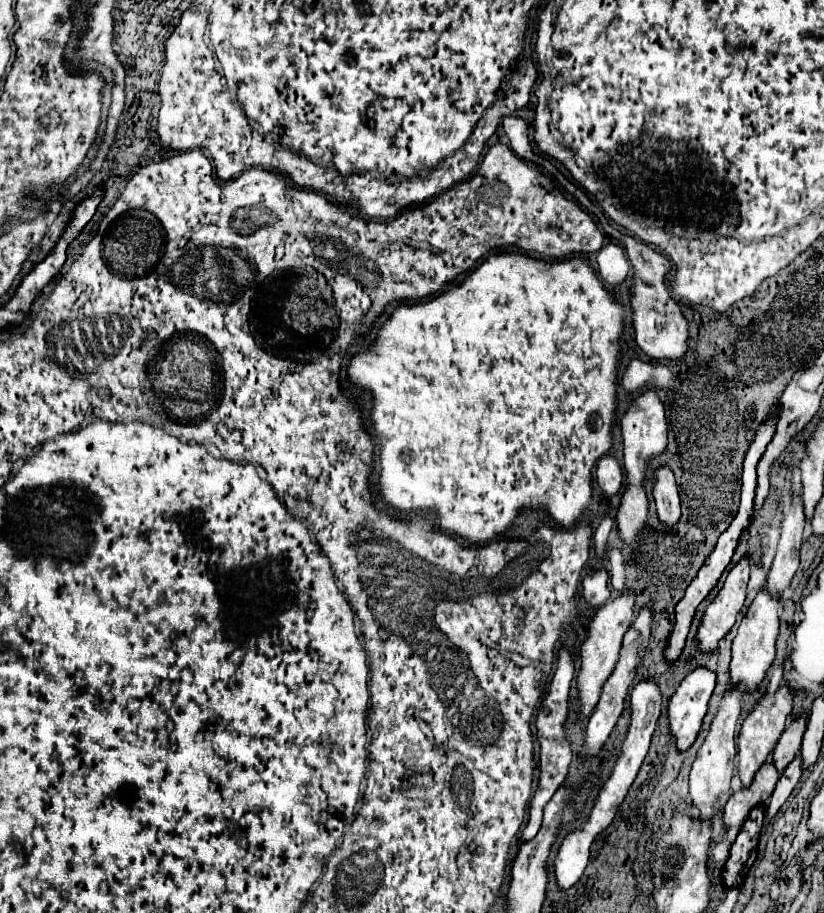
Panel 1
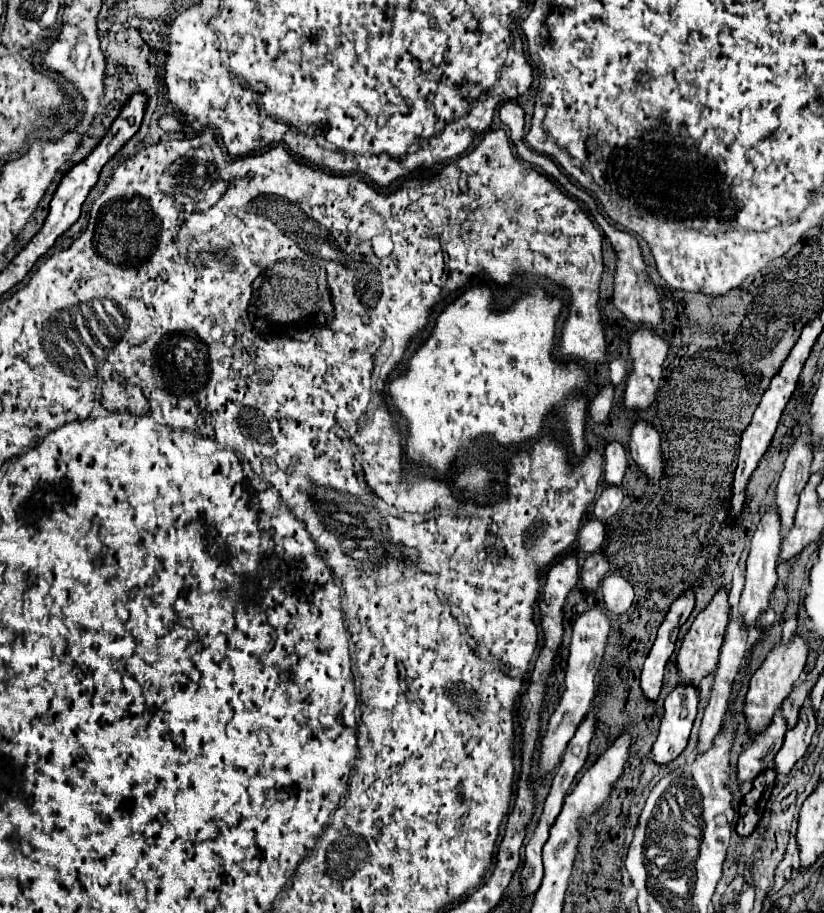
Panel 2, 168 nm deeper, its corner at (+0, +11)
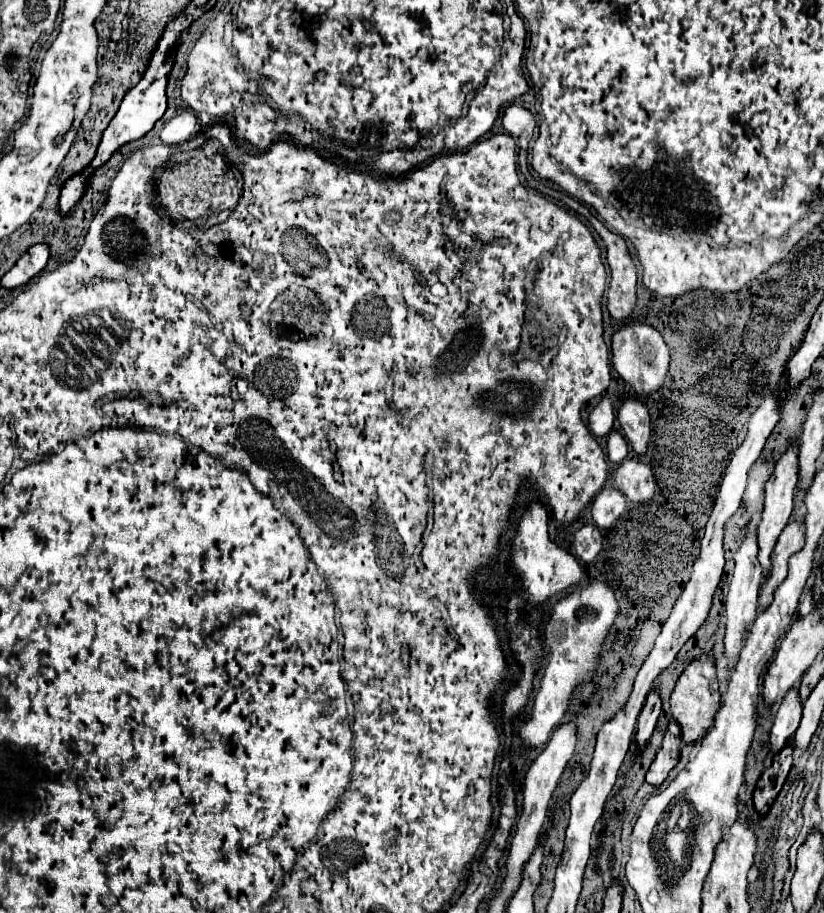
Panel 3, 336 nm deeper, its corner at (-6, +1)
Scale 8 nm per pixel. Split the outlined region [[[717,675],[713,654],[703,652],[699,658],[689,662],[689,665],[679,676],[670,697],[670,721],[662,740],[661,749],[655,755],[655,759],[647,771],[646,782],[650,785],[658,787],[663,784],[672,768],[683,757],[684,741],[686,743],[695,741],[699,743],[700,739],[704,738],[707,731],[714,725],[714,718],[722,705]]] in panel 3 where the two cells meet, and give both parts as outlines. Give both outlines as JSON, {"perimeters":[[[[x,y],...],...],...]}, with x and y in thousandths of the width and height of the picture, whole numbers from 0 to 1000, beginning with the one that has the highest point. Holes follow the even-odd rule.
{"perimeters":[[[[853,714],[848,721],[836,725],[819,749],[819,755],[813,763],[813,788],[825,791],[826,805],[833,814],[843,812],[848,814],[850,809],[854,808],[858,801],[867,794],[867,786],[876,772],[870,739],[865,716]]],[[[813,788],[809,801],[807,801],[803,811],[802,820],[795,827],[795,831],[790,836],[788,844],[785,844],[785,858],[794,862],[805,859],[805,855],[808,854],[816,841],[829,829],[829,813],[825,791]]]]}

